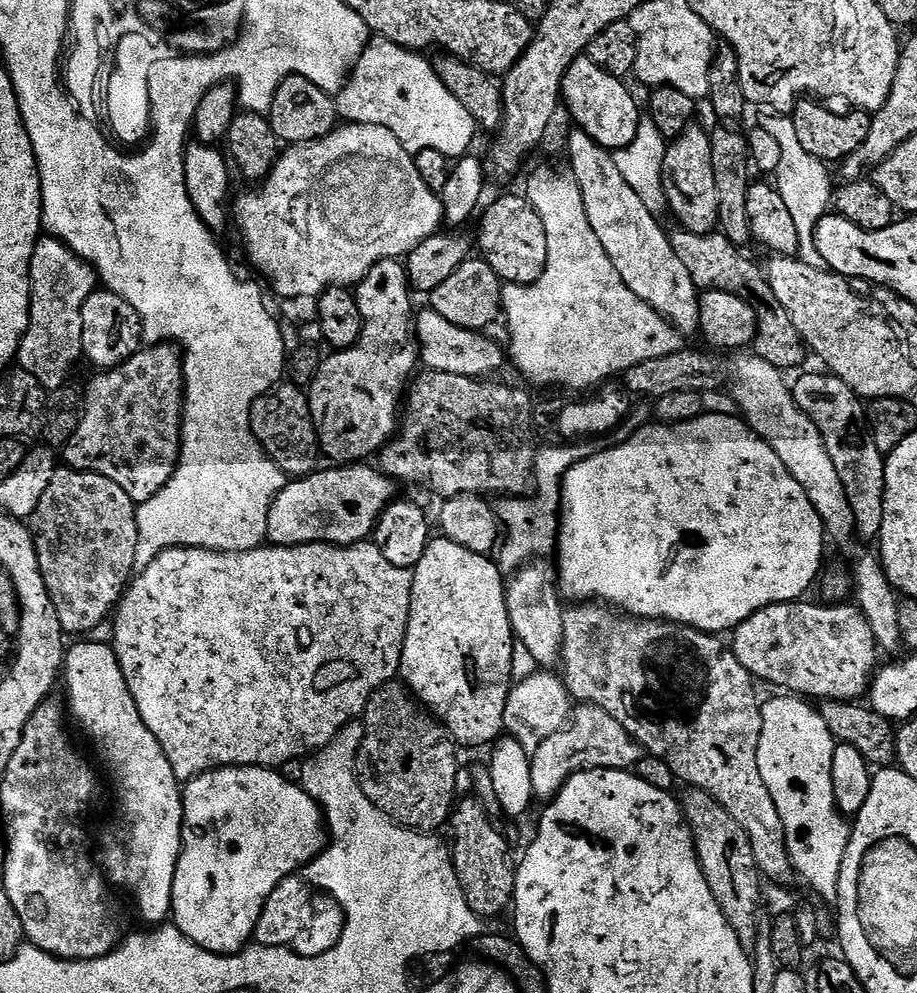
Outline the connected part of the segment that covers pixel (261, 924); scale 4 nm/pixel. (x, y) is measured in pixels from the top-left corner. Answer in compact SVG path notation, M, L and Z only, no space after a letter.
M293 874L287 876L268 896L256 923L254 940L267 948L288 948L299 956L315 958L322 951L320 936L335 937L343 927L343 908L331 896L314 890L307 879Z

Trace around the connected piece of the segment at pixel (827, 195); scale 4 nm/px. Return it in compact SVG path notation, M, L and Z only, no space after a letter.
M764 115L768 116L758 120L759 127L764 128L766 134L771 134L782 150L782 162L778 162L778 170L774 173L774 183L778 194L782 194L786 207L794 218L794 227L798 229L799 259L805 260L811 268L824 268L824 259L822 254L818 254L816 245L816 227L821 218L829 215L830 205L834 200L834 183L832 184L831 178L828 177L829 165L825 161L814 158L814 154L809 154L802 147L802 141L794 130L791 115Z

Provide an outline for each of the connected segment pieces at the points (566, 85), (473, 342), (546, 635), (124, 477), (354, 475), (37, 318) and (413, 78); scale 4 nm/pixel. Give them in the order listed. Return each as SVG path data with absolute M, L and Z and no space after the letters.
M588 55L579 56L566 70L560 87L563 107L568 107L579 131L590 134L594 142L609 150L625 148L634 142L642 119L642 108L636 105L632 92L619 76L611 76L602 70Z
M431 306L417 311L414 316L414 331L418 341L418 356L425 369L446 374L462 374L473 378L488 378L506 364L506 352L499 348L483 331L471 332L468 328L446 322Z
M551 559L529 560L511 573L506 584L506 610L510 614L512 635L530 650L531 657L541 669L552 670L561 663L565 607L558 583L558 568Z
M171 342L141 347L123 364L101 371L82 392L82 411L75 421L76 433L68 440L62 452L62 460L67 467L77 468L80 472L102 474L110 478L130 494L133 502L139 506L145 504L172 475L180 462L182 443L182 421L184 419L184 358Z
M353 462L343 466L328 466L325 472L312 472L309 476L304 476L301 480L285 483L284 489L274 498L274 502L270 506L270 518L268 519L268 540L273 545L289 548L290 546L298 546L299 544L358 544L367 541L369 537L376 531L376 524L380 520L380 516L384 513L385 509L388 508L389 504L392 503L394 497L397 495L397 485L394 483L391 476L385 476L380 471L379 467L372 466L367 468L369 465L364 462Z
M41 235L34 258L30 258L30 322L20 343L18 364L34 374L46 390L65 387L72 367L82 360L80 311L97 288L98 277L91 264L75 256L55 236Z
M372 38L358 58L347 84L335 97L339 119L353 124L386 126L410 153L438 150L449 158L469 151L474 133L470 110L454 98L436 73L433 61L389 40Z

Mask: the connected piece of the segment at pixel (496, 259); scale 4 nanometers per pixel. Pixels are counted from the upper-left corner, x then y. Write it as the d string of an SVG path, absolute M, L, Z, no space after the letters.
M523 195L500 196L488 209L483 209L480 220L478 252L484 261L498 274L504 284L533 284L542 278L546 270L546 226Z

